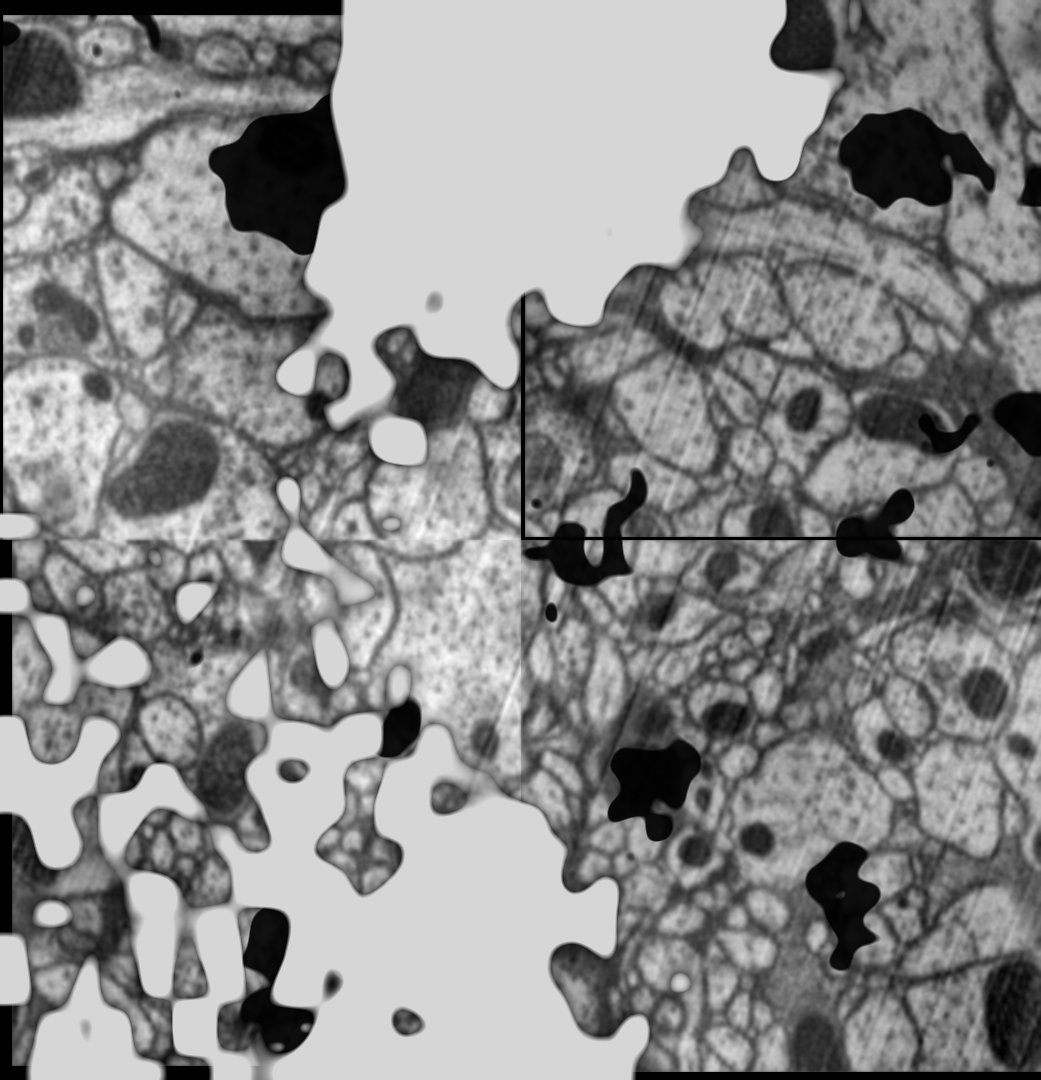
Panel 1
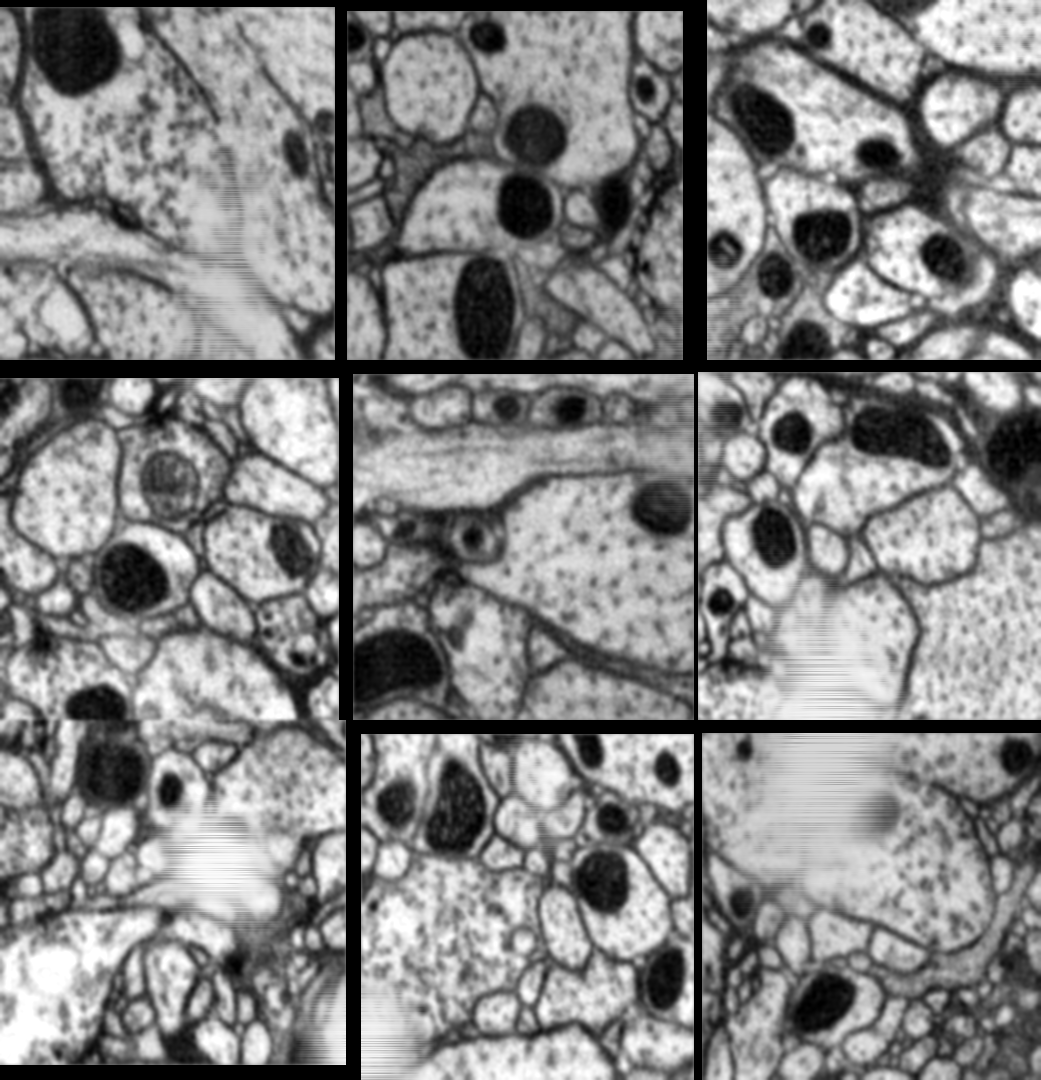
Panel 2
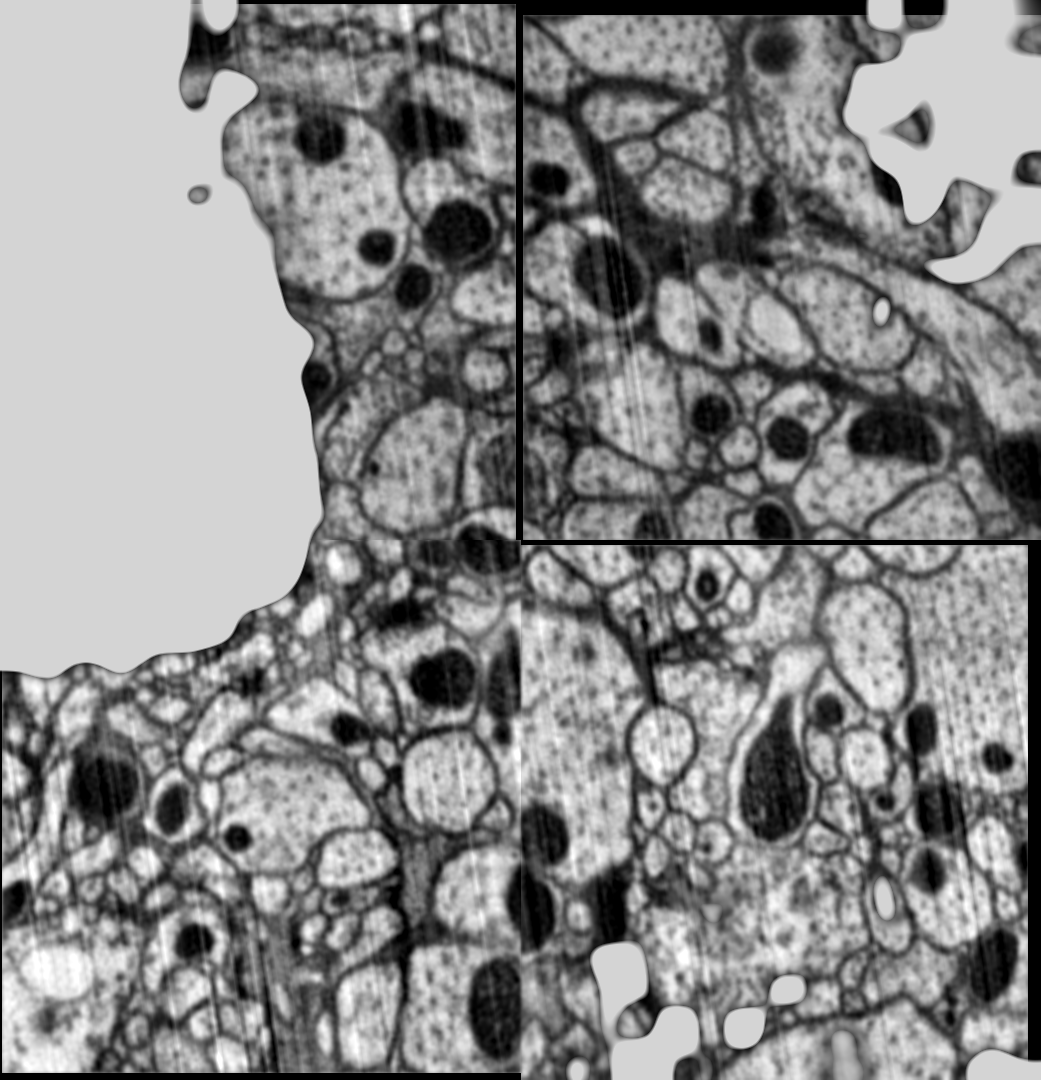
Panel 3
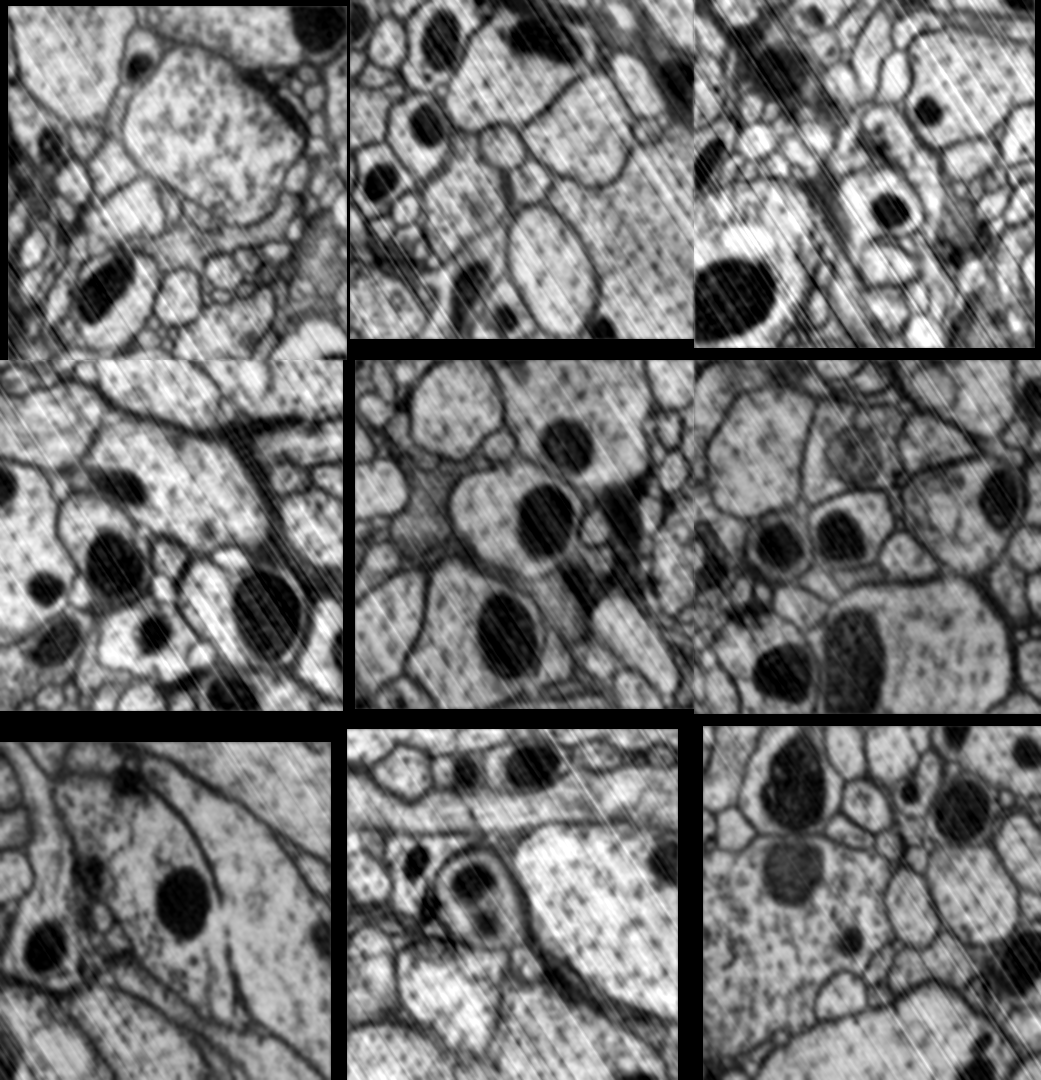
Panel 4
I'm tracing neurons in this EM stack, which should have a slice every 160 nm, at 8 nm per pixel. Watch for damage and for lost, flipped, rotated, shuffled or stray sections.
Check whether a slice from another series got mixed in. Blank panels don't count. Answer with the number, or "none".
none

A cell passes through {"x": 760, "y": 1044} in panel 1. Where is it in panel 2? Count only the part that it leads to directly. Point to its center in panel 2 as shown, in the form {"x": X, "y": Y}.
{"x": 258, "y": 1044}

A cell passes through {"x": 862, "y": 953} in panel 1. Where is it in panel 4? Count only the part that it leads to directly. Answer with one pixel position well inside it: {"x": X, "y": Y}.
{"x": 1028, "y": 197}

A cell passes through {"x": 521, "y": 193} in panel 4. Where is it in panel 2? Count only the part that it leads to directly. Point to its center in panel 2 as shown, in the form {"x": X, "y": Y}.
{"x": 862, "y": 564}

